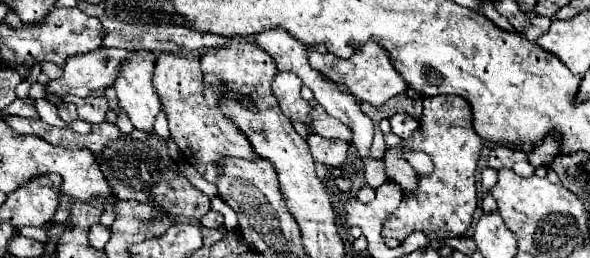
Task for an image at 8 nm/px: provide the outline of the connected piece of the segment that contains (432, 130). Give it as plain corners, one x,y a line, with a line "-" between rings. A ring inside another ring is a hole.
460,96
424,98
424,114
420,120
418,134
412,134
408,142
412,148
430,154
434,162
434,172
418,180
416,194
404,194
400,208
396,208
396,212
384,222
382,236
404,240
414,230
424,232
432,240
464,236
477,208
474,174
484,150
480,136
472,130
472,108

